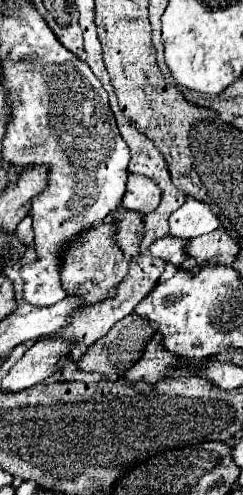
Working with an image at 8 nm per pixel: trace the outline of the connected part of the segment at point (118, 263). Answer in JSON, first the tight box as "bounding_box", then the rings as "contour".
{"bounding_box":[62,222,128,306],"contour":[[[110,222],[98,224],[98,228],[94,228],[86,240],[78,240],[74,248],[66,248],[66,252],[62,252],[62,288],[66,288],[66,296],[86,296],[88,306],[114,298],[126,272],[128,260],[112,240]]]}

